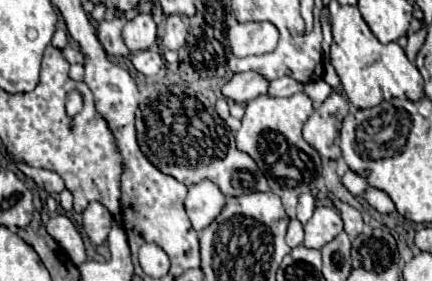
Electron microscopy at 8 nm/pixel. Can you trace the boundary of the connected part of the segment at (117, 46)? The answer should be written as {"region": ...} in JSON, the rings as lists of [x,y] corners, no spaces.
{"region":[[[115,18],[111,22],[103,20],[99,26],[97,26],[97,40],[101,42],[103,50],[109,54],[109,56],[127,56],[129,50],[121,38],[121,30],[123,30],[123,24],[125,20],[121,18]]]}

